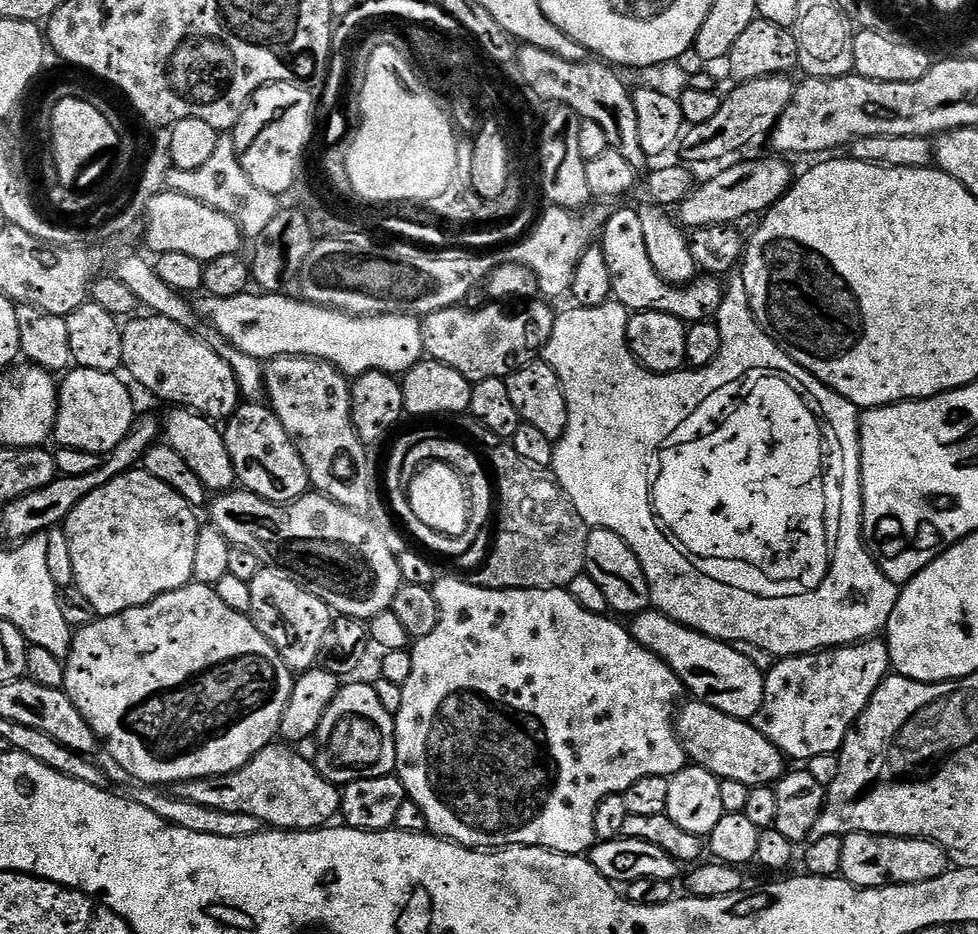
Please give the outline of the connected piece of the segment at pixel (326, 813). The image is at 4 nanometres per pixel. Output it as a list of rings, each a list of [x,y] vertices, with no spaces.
[[[284,742],[268,744],[249,764],[242,766],[237,772],[221,776],[207,776],[201,780],[183,780],[175,785],[174,795],[178,800],[194,802],[194,806],[206,806],[210,810],[222,810],[226,814],[252,816],[260,821],[261,825],[272,830],[310,832],[314,828],[331,825],[335,821],[332,819],[335,816],[337,819],[342,812],[341,789],[329,782],[311,759],[301,756],[295,747]]]

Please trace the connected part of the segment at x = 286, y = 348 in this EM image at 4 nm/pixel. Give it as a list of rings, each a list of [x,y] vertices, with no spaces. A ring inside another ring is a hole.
[[[249,290],[234,298],[218,298],[201,295],[195,301],[197,313],[211,327],[215,328],[222,338],[226,338],[233,348],[242,350],[242,354],[250,354],[255,360],[271,362],[281,356],[309,356],[312,360],[325,360],[339,372],[349,378],[355,378],[367,372],[386,372],[403,374],[425,359],[423,346],[423,326],[415,316],[402,314],[386,314],[385,316],[351,316],[349,312],[340,312],[336,308],[324,308],[311,300],[281,294]]]

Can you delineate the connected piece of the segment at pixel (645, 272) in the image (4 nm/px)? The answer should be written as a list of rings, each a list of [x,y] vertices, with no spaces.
[[[620,208],[602,224],[602,251],[612,274],[615,303],[628,308],[629,313],[657,312],[677,316],[685,322],[708,322],[719,317],[724,302],[725,285],[715,275],[705,275],[690,284],[671,284],[663,280],[650,260],[643,230],[643,215],[632,208]]]

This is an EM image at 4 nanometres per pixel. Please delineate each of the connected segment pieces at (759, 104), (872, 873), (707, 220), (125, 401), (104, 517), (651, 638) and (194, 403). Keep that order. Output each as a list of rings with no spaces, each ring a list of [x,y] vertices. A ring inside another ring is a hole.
[[[788,74],[783,76],[767,76],[764,79],[747,80],[735,85],[736,88],[729,94],[728,98],[726,96],[721,101],[718,114],[716,114],[710,122],[699,125],[698,132],[700,132],[700,142],[692,145],[687,150],[687,158],[696,164],[718,162],[730,154],[744,149],[754,140],[762,136],[767,137],[782,118],[786,106],[790,106],[790,102],[796,97],[797,85],[795,83],[792,84],[792,78],[793,77]]]
[[[849,832],[844,836],[843,879],[855,888],[885,888],[891,884],[917,884],[949,871],[948,853],[931,840],[903,836],[871,836]]]
[[[776,159],[780,160],[748,160],[745,164],[736,164],[733,168],[718,173],[700,189],[697,187],[691,191],[678,205],[679,223],[688,230],[709,228],[712,225],[736,226],[740,224],[739,220],[744,220],[747,216],[759,217],[767,213],[768,209],[787,195],[794,183],[792,168],[784,161],[787,159]]]
[[[73,367],[59,381],[54,440],[60,448],[111,454],[132,433],[138,411],[131,390],[120,378],[111,372]]]
[[[143,470],[123,472],[118,478],[106,482],[106,486],[94,490],[94,494],[86,494],[86,498],[82,498],[82,502],[78,502],[78,506],[74,506],[74,510],[68,515],[68,519],[62,529],[69,538],[70,558],[73,559],[74,574],[76,575],[75,587],[79,588],[82,594],[86,594],[86,598],[94,605],[97,617],[122,614],[131,608],[146,606],[151,600],[167,592],[185,588],[186,585],[193,583],[195,559],[198,553],[199,536],[202,529],[202,521],[200,522],[199,518],[196,517],[196,512],[197,509],[193,505],[188,504],[186,498],[182,498],[182,494],[170,490],[170,486],[166,486],[166,482],[158,482],[158,478],[154,478],[149,472]]]
[[[645,610],[630,624],[632,637],[649,648],[672,666],[684,681],[685,689],[697,700],[722,710],[739,720],[751,721],[764,708],[766,699],[766,676],[759,667],[731,643],[715,640],[696,632],[685,624],[679,624],[659,610]]]
[[[155,314],[142,316],[129,319],[123,325],[122,348],[126,372],[129,372],[146,391],[153,392],[160,400],[165,400],[168,406],[190,408],[213,422],[224,422],[235,416],[242,403],[242,397],[238,378],[234,376],[234,370],[230,370],[228,363],[205,340],[200,339],[193,329],[183,328],[178,326],[178,322],[170,322],[170,318]]]

